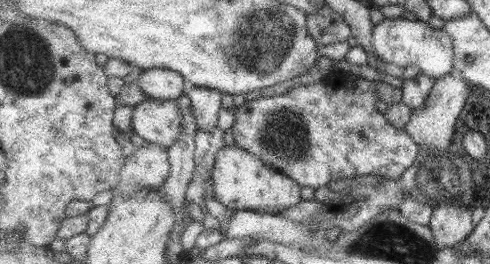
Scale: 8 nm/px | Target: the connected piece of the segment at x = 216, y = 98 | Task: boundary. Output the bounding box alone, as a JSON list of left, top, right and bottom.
[187,86,223,129]

